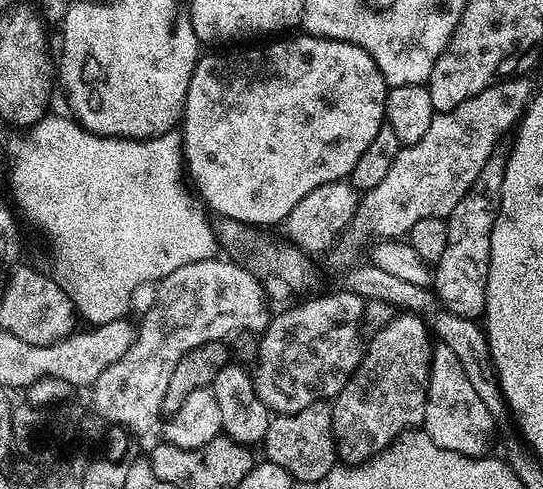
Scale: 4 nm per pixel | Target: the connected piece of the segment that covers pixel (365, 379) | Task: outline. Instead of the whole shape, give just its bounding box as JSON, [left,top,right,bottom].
[331,312,433,464]

